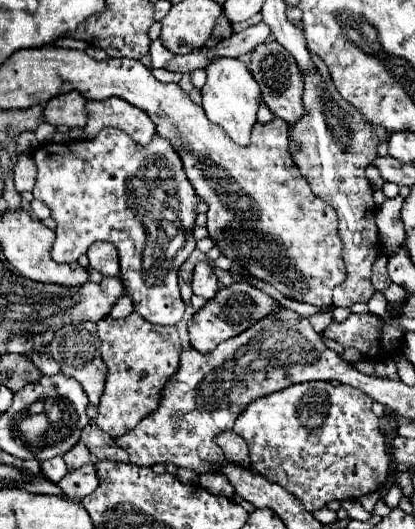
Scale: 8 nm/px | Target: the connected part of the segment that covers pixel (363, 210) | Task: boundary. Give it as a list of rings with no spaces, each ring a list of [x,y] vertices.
[[[318,71],[302,73],[304,95],[302,103],[306,113],[290,127],[290,137],[302,145],[298,153],[292,153],[292,161],[310,183],[312,191],[330,203],[340,219],[340,237],[344,241],[344,263],[348,277],[334,289],[336,307],[352,307],[354,303],[368,303],[376,293],[370,283],[370,271],[380,255],[378,227],[376,227],[376,205],[372,201],[372,185],[366,179],[366,167],[378,155],[378,143],[388,141],[390,133],[382,125],[368,125],[354,105],[350,105],[336,91],[332,81],[324,81]]]

